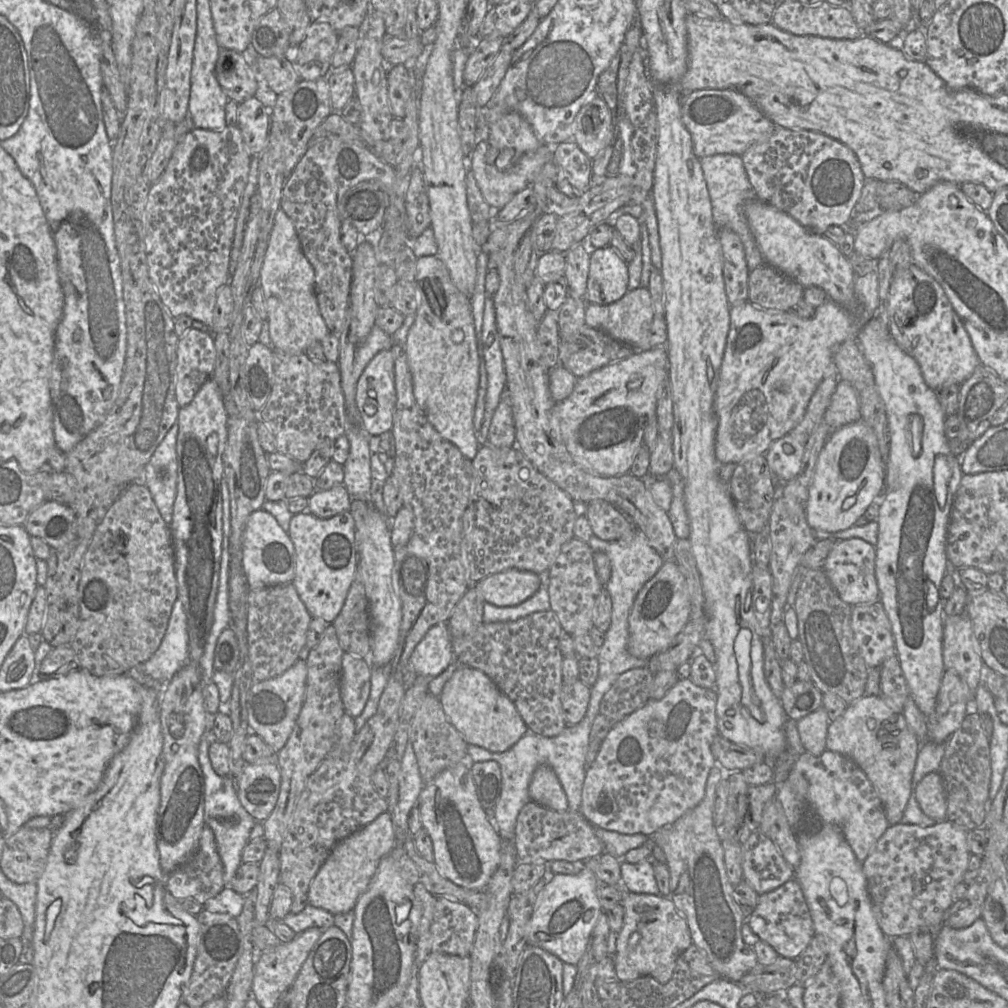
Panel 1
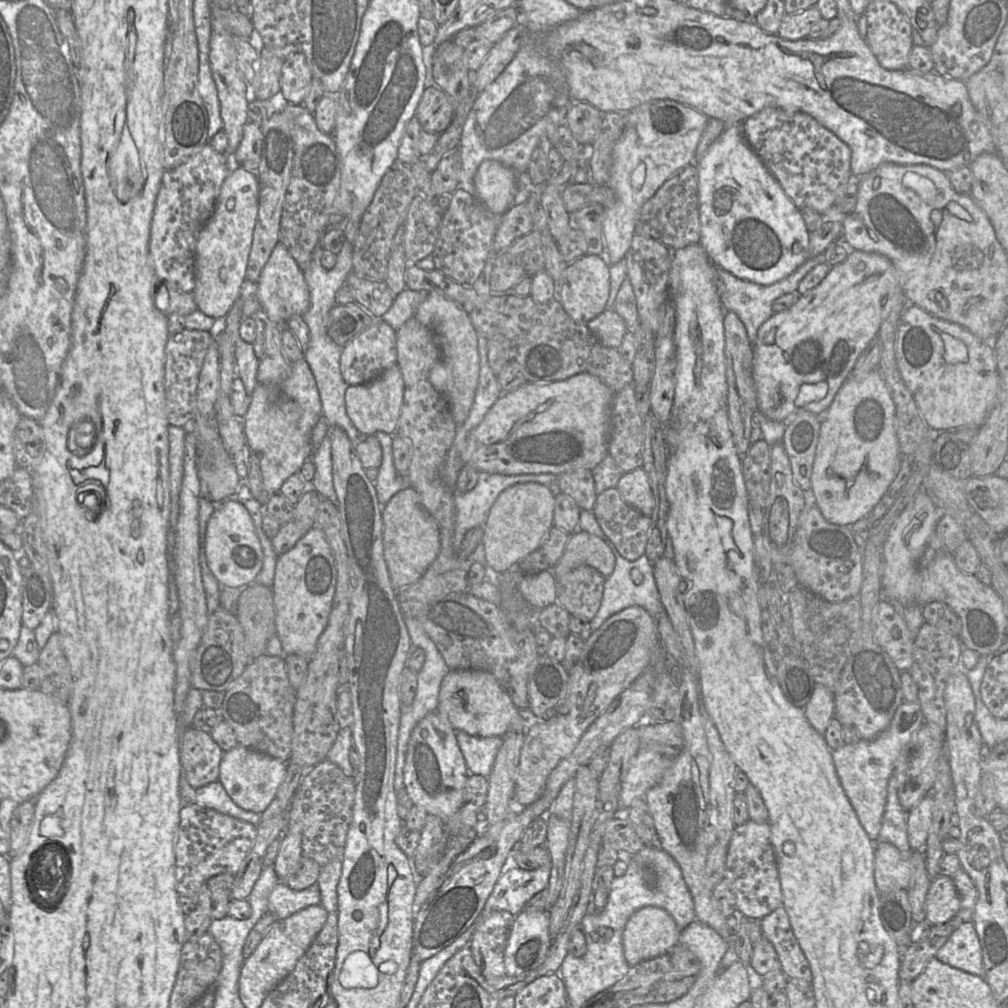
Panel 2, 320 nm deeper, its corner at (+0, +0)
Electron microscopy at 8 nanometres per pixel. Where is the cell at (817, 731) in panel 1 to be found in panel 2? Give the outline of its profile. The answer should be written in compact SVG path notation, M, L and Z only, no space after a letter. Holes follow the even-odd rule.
M816 683L812 696L804 707L804 713L811 726L824 735L835 714L834 692L826 686Z

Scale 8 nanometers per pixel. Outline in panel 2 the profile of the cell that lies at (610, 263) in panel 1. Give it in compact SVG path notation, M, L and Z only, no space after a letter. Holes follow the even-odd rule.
M584 255L568 264L558 282L557 298L578 323L588 323L606 309L610 294L610 264L599 255Z

